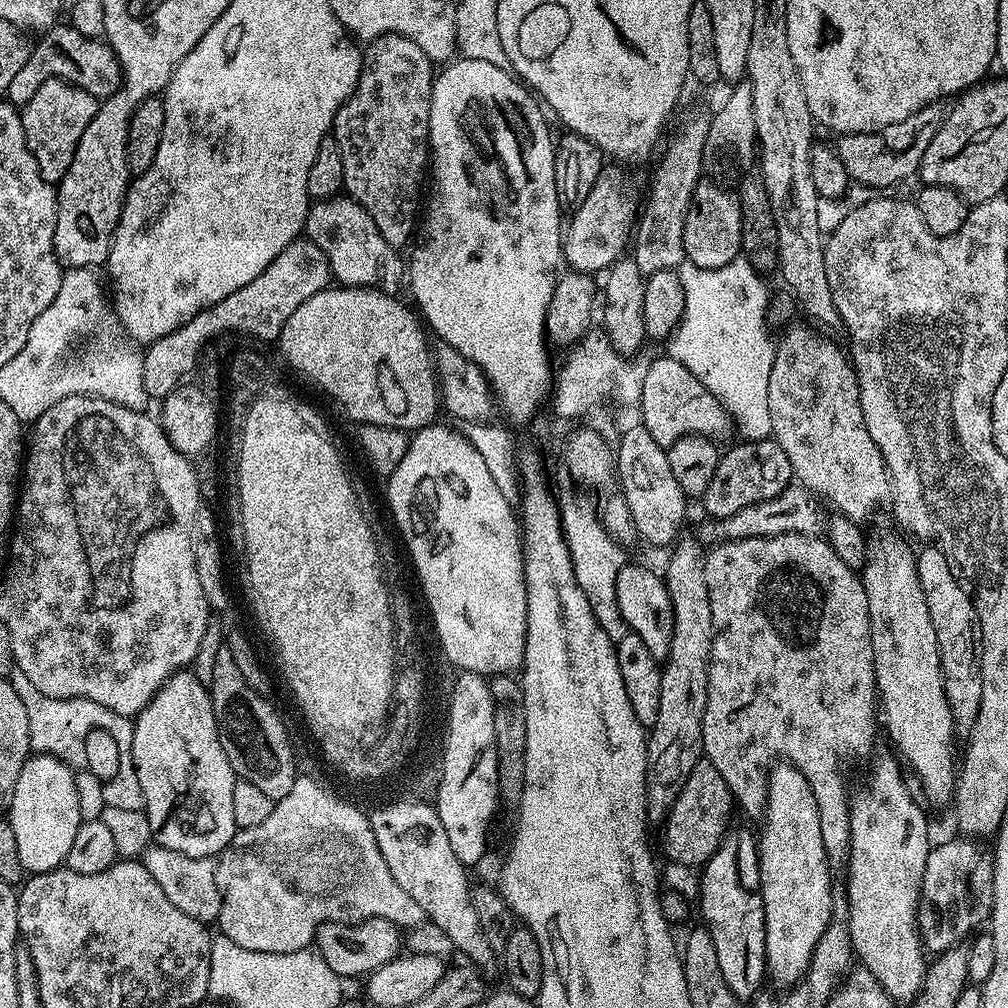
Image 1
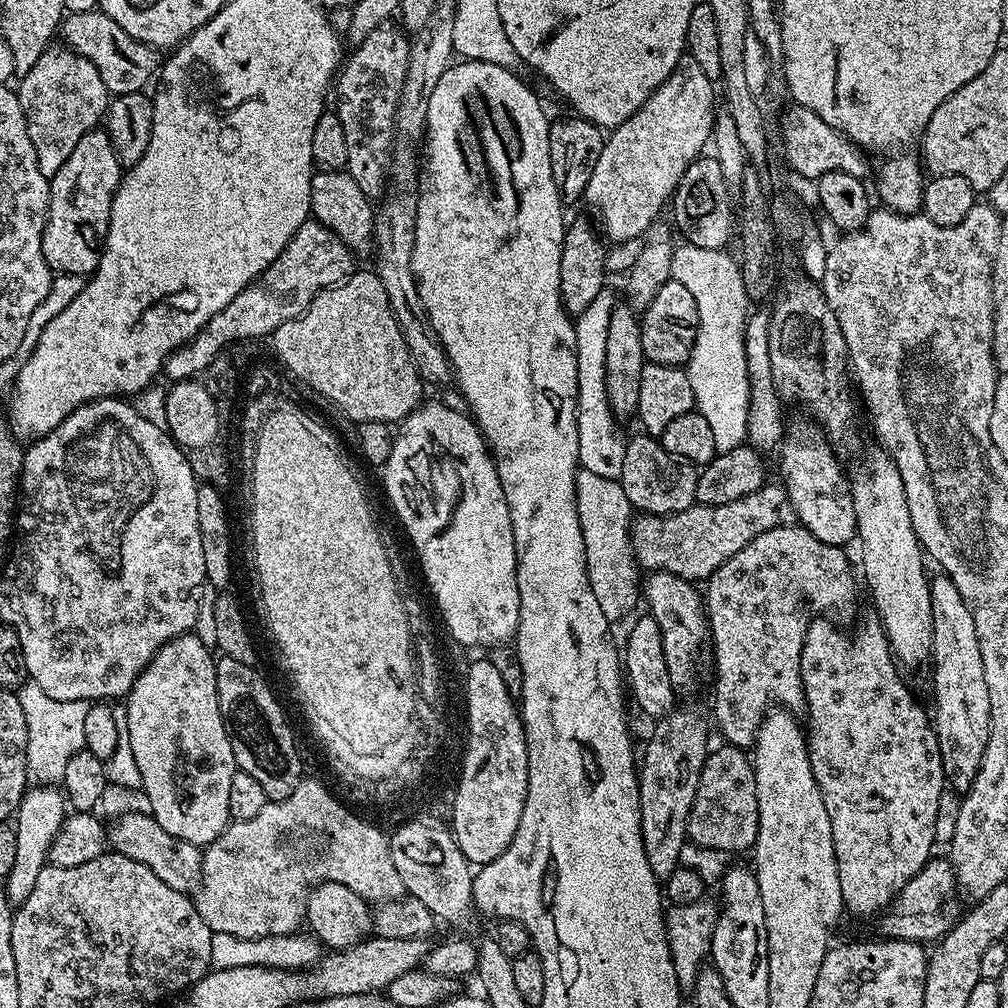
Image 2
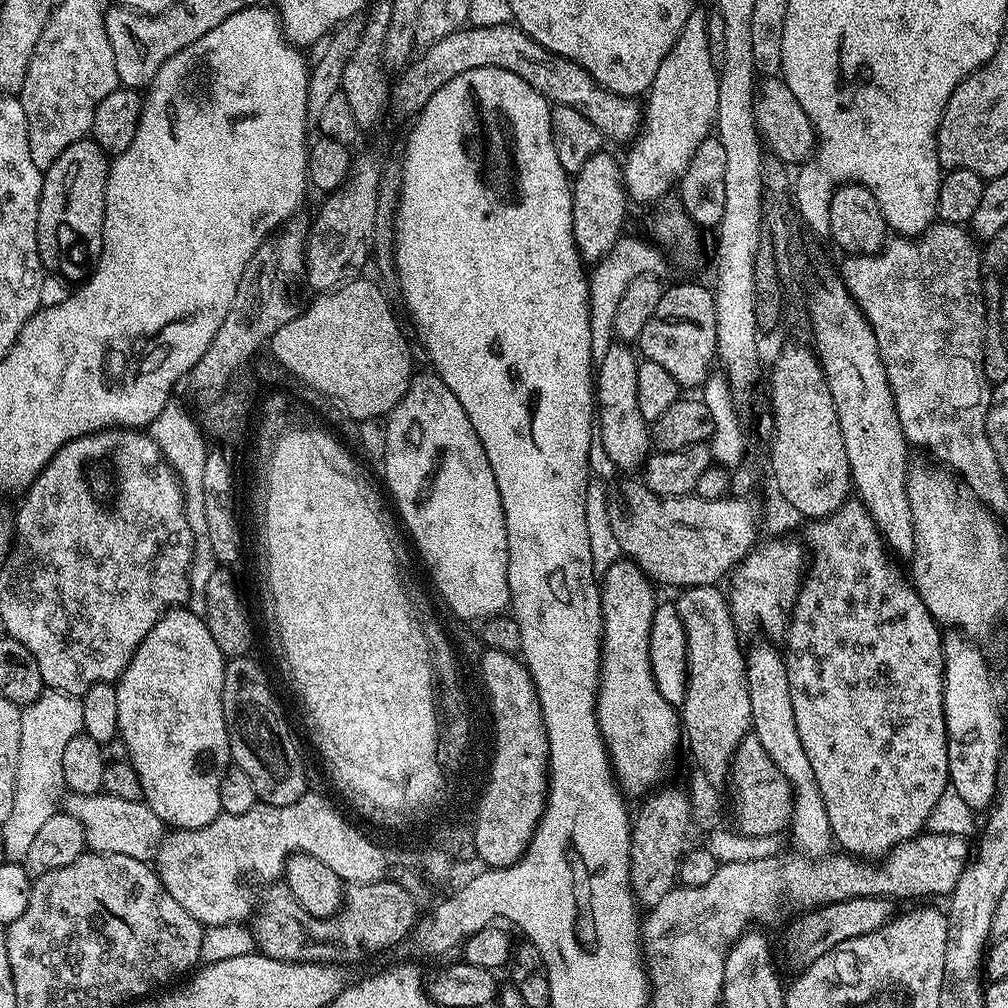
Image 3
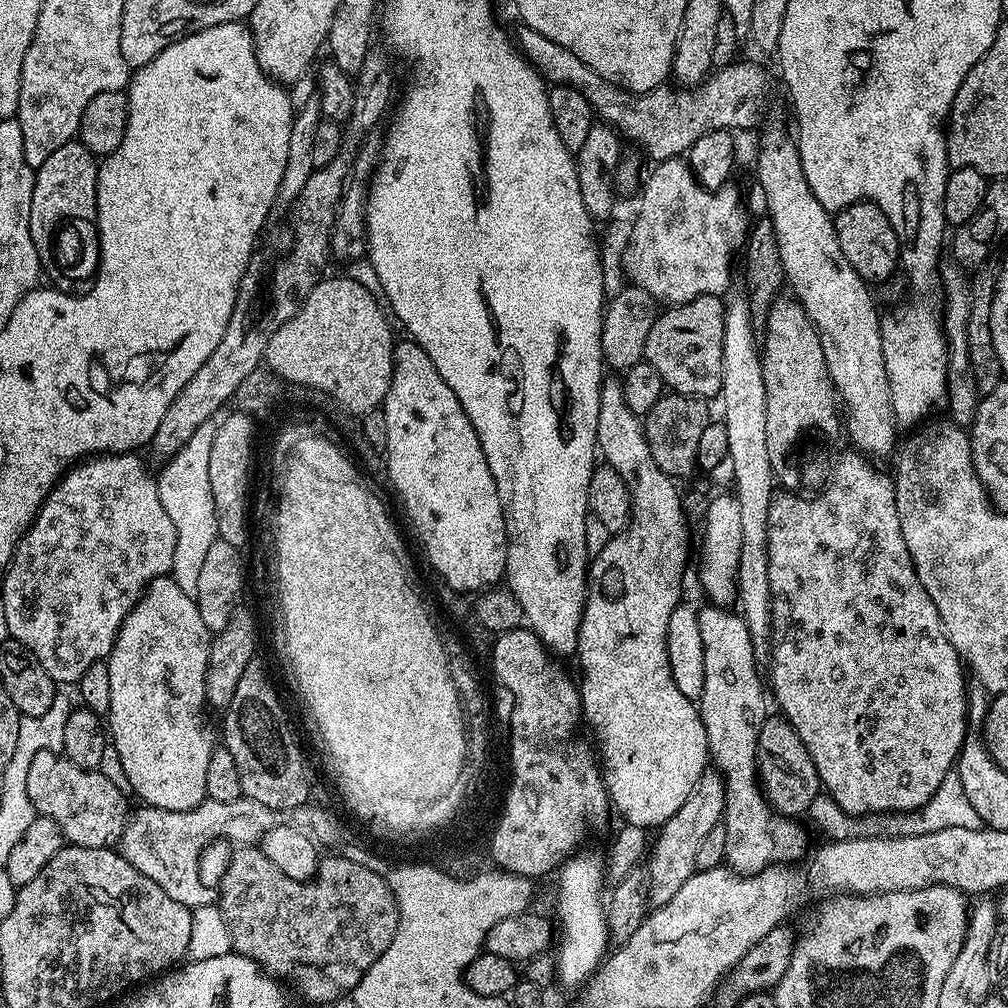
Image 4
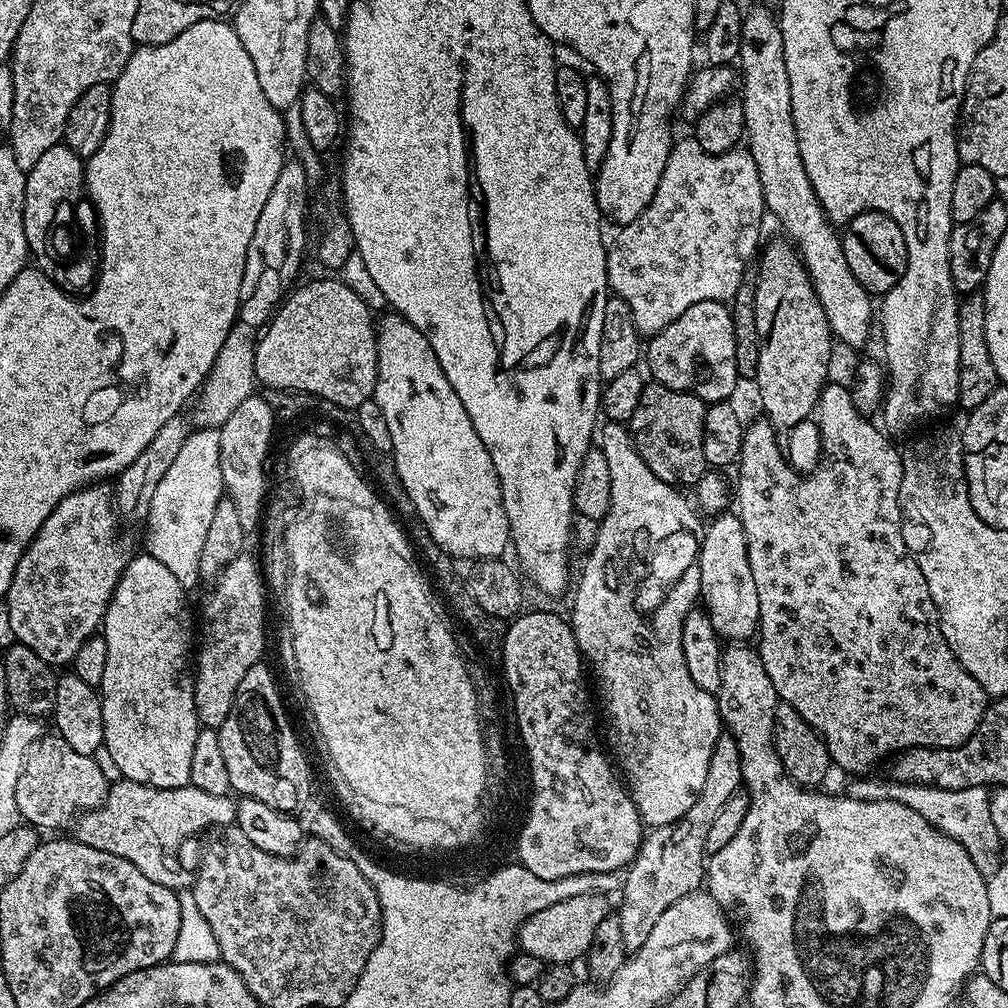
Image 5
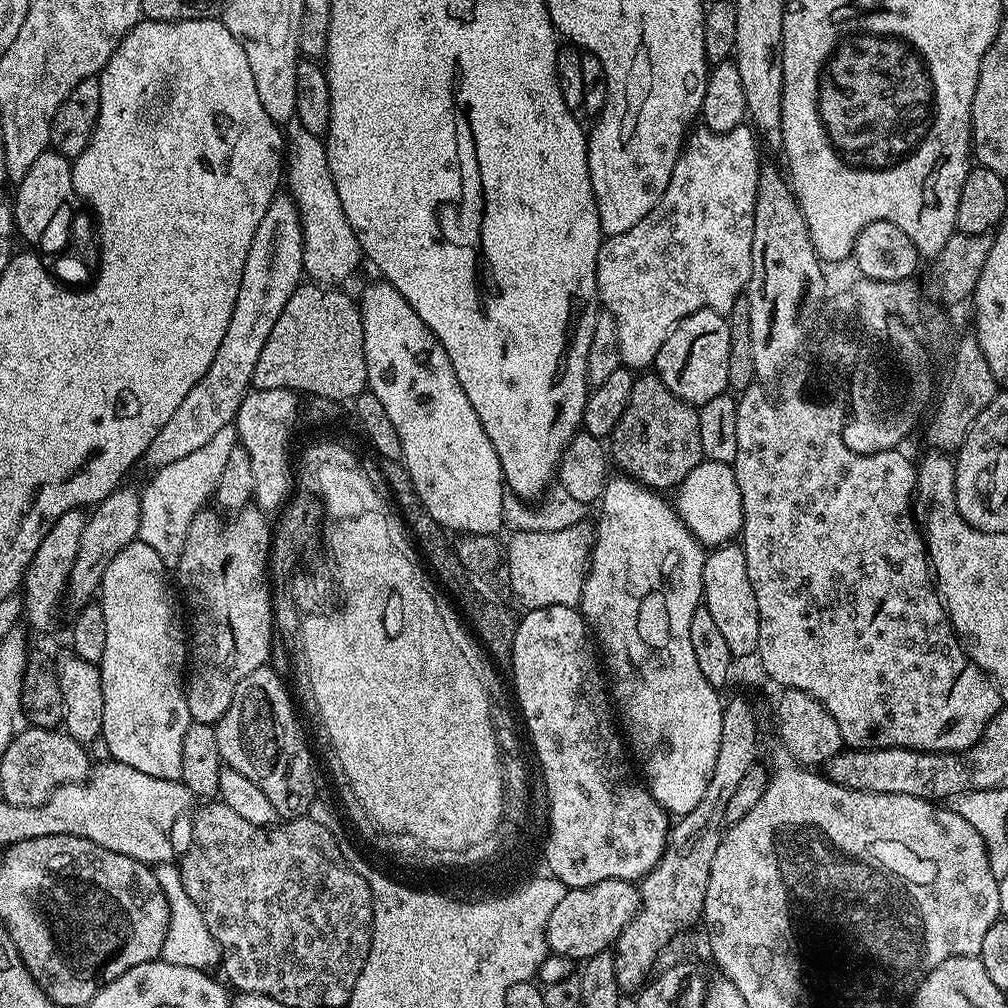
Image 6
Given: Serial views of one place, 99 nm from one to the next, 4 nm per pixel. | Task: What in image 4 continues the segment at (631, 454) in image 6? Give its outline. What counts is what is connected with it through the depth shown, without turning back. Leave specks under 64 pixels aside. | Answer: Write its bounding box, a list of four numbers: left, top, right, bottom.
[643,394,710,478]

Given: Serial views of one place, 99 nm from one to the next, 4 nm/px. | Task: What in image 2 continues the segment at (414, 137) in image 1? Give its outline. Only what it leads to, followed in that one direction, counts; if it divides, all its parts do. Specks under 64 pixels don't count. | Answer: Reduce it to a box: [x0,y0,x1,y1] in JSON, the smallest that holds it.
[334,22,410,198]

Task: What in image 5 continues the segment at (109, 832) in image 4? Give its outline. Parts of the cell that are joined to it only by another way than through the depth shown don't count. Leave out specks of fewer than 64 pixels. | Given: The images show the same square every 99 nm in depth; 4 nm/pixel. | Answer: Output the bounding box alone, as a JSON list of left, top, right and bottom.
[18,734,110,830]

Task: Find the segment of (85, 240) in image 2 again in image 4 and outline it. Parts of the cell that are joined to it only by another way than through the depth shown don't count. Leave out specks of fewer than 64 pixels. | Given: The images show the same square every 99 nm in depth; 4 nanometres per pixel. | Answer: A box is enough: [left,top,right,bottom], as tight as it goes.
[30,142,98,258]

